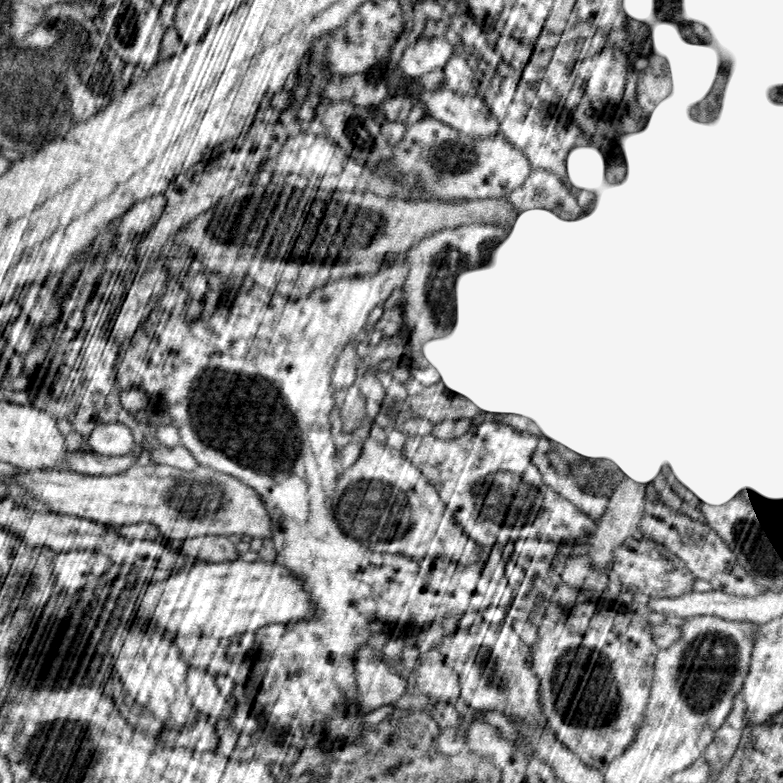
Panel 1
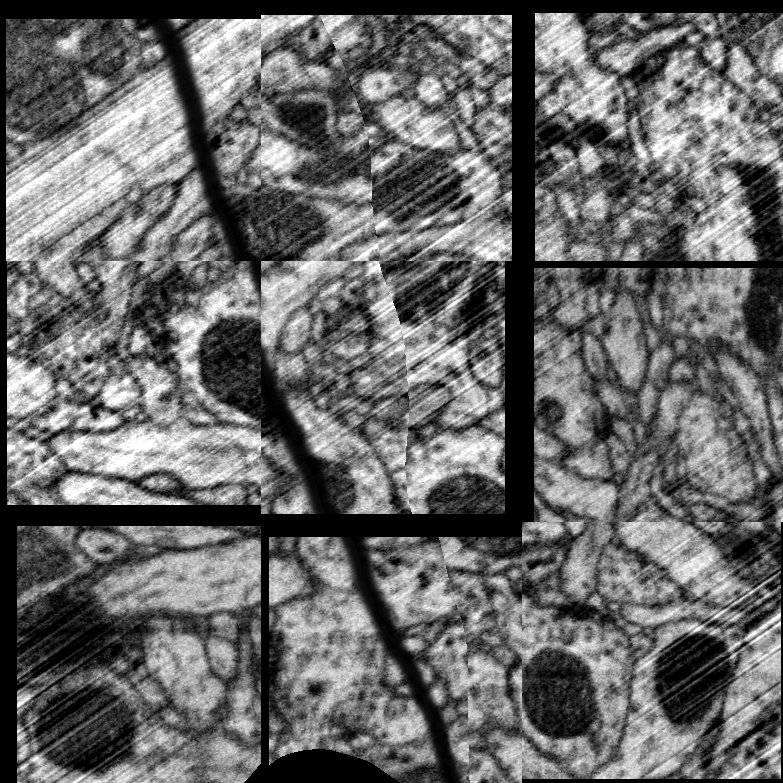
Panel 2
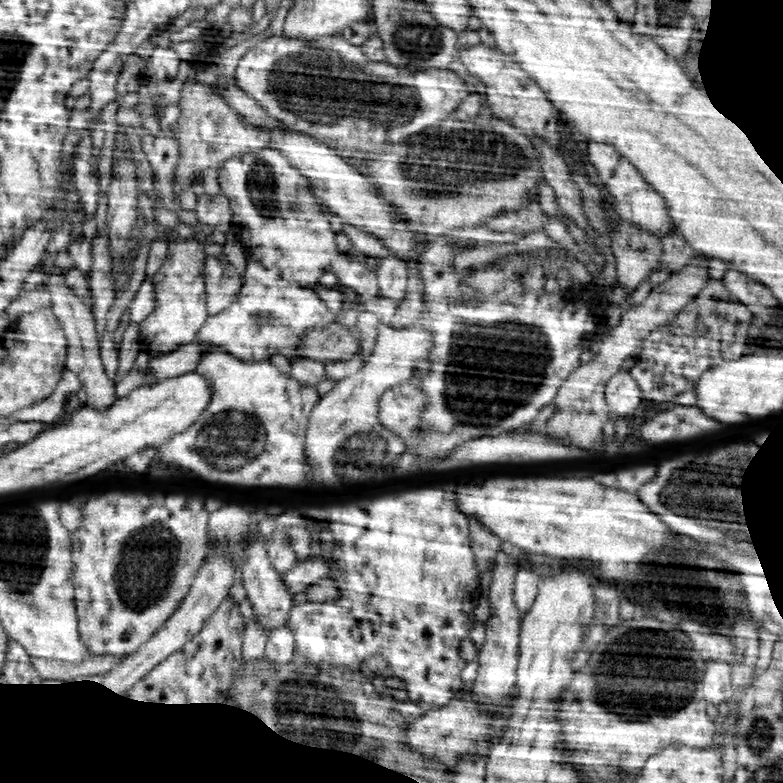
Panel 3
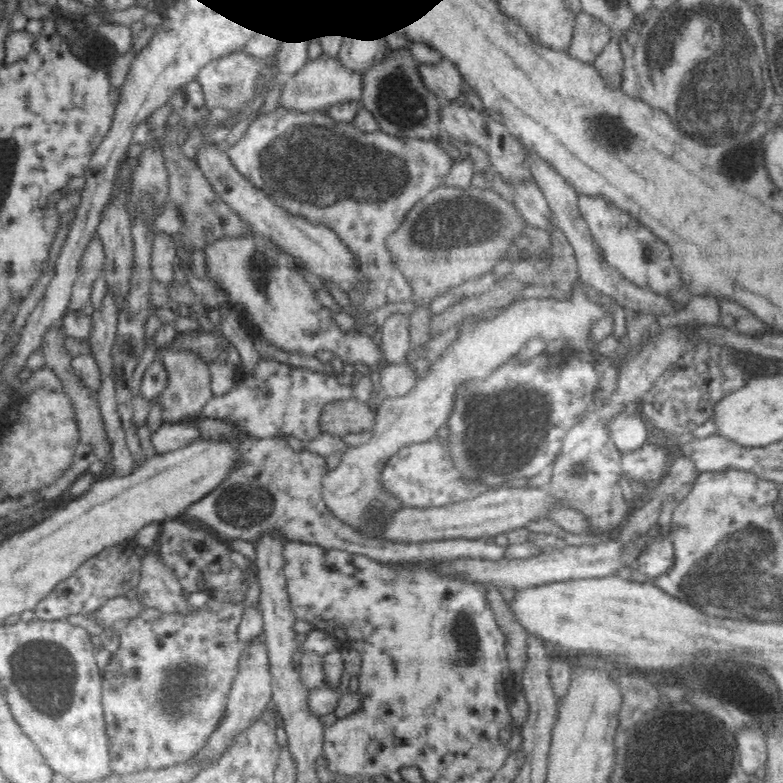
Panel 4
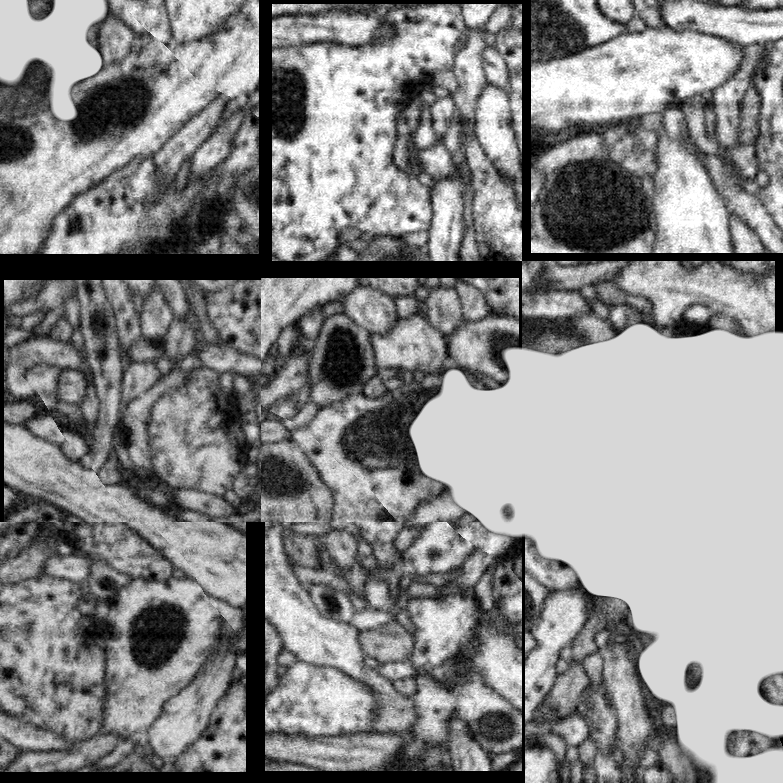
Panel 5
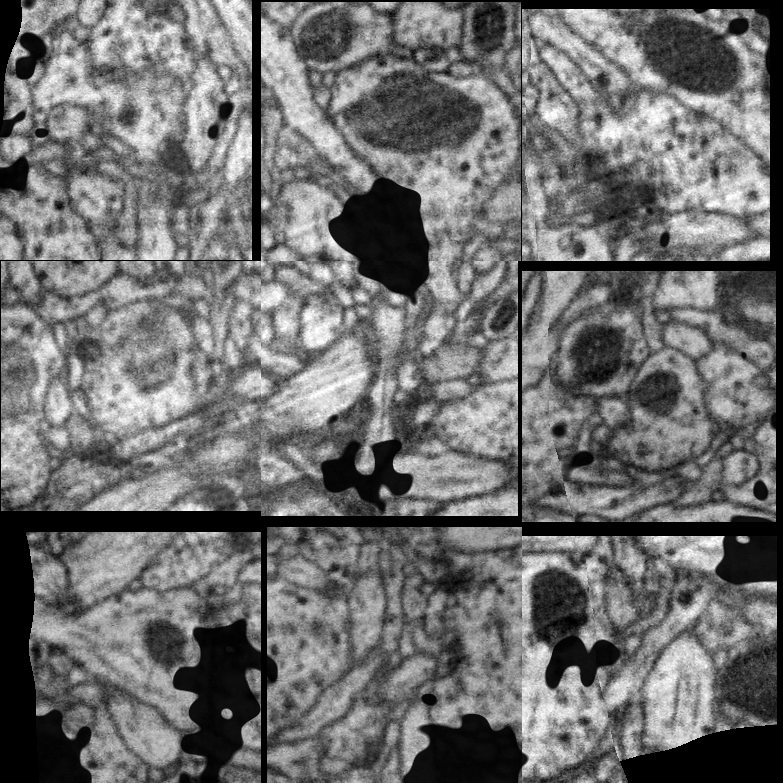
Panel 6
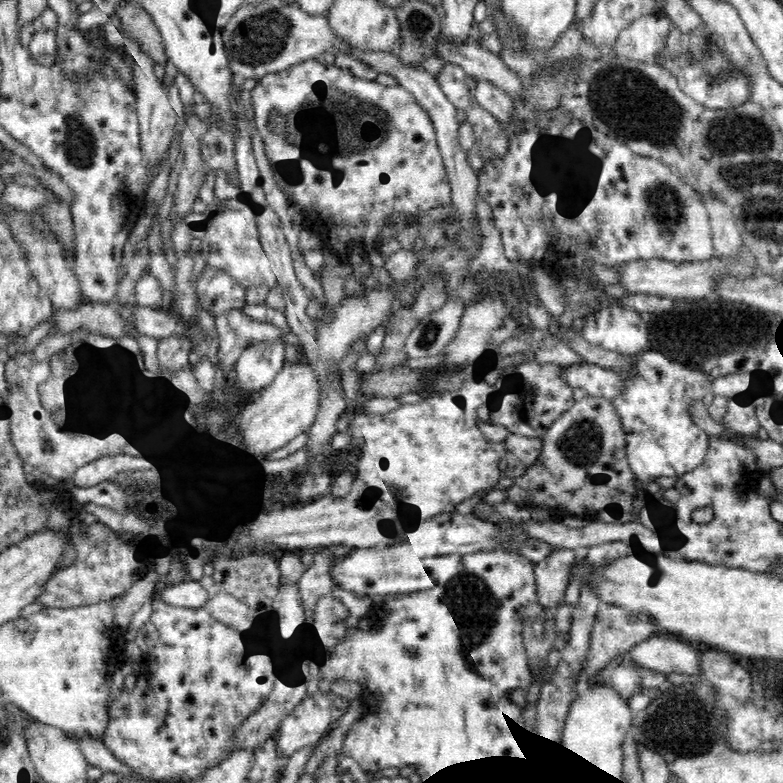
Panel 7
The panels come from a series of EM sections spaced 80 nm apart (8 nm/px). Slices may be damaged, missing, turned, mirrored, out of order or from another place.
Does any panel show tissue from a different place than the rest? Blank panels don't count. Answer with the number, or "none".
none

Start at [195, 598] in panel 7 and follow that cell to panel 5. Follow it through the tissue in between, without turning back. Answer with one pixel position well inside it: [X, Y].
[71, 567]

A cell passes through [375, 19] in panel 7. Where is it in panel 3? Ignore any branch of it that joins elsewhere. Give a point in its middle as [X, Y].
[334, 7]

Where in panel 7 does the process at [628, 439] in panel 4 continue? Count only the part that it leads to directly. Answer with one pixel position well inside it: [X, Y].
[596, 381]

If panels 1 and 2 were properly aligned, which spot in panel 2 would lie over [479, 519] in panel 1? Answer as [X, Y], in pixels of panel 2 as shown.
[464, 549]

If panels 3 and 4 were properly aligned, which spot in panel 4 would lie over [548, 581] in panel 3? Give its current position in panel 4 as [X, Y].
[579, 672]

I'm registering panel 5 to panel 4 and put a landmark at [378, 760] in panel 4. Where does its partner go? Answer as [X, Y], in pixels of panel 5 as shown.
[372, 219]

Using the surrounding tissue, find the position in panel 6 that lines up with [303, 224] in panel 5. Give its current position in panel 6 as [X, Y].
[547, 728]

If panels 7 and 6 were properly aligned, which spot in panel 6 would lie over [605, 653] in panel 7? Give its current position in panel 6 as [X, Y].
[689, 610]

